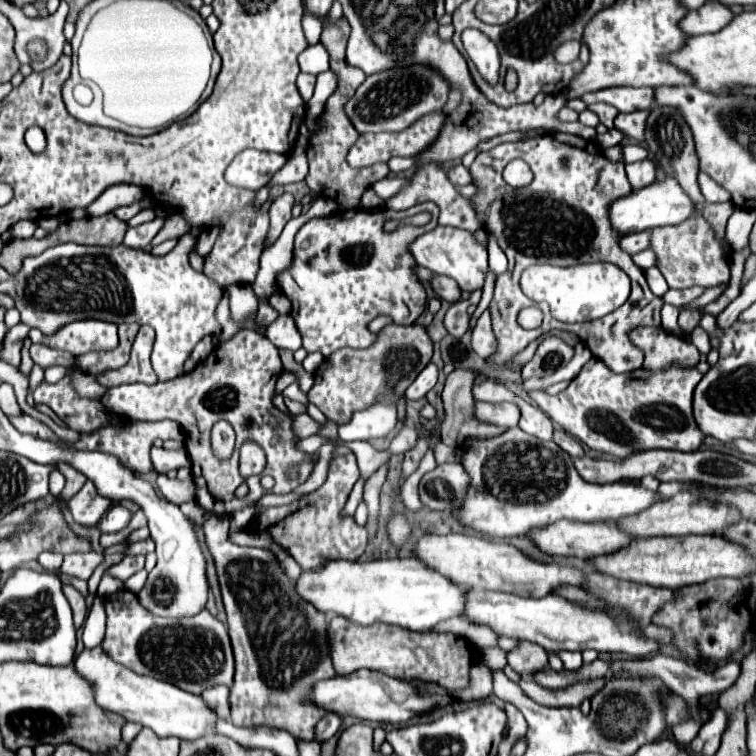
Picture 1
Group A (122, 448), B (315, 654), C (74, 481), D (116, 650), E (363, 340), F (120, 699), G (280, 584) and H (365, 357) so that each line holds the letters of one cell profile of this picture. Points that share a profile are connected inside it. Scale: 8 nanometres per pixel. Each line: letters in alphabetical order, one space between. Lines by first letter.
A
B G
C
D
E
F
H

